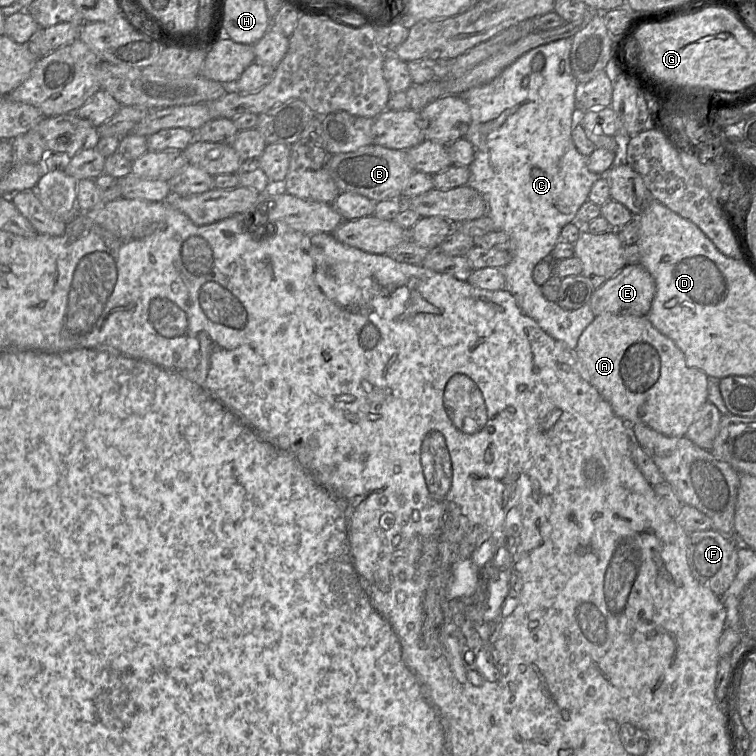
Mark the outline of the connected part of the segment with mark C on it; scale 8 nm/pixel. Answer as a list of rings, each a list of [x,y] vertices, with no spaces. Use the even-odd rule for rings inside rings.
[[[564,38],[554,42],[550,42],[545,45],[533,48],[527,53],[520,56],[516,61],[506,67],[496,78],[487,84],[473,87],[466,92],[462,93],[462,98],[466,101],[469,106],[471,113],[471,124],[468,128],[467,133],[464,138],[468,139],[474,147],[474,160],[469,165],[470,177],[468,183],[470,187],[478,191],[486,200],[488,205],[487,215],[493,220],[495,225],[495,230],[502,230],[508,234],[511,240],[510,251],[512,254],[512,260],[509,264],[503,267],[503,273],[505,275],[505,290],[510,292],[519,308],[529,317],[534,319],[537,324],[552,338],[563,341],[570,349],[574,350],[577,346],[578,339],[586,327],[593,321],[595,314],[593,313],[590,304],[586,304],[576,310],[565,310],[561,308],[557,302],[548,301],[541,292],[541,287],[537,285],[533,280],[533,269],[534,267],[543,259],[549,259],[551,251],[553,250],[555,244],[560,240],[560,233],[562,228],[576,221],[576,214],[583,203],[588,200],[588,195],[593,184],[601,177],[605,175],[598,175],[591,172],[587,166],[587,158],[581,155],[576,149],[572,136],[571,130],[573,125],[577,121],[577,110],[575,108],[575,91],[577,87],[577,80],[575,79],[571,64],[570,64],[570,52],[573,46],[572,38]],[[537,54],[543,54],[545,58],[545,65],[540,71],[532,70],[532,60]],[[528,78],[528,85],[523,86],[522,80]]]

